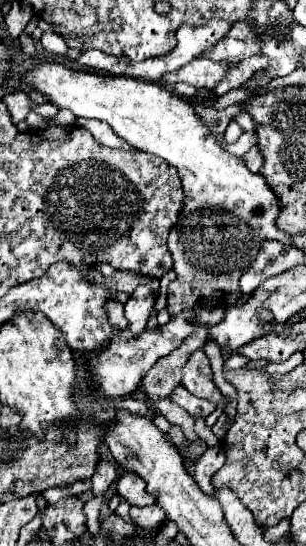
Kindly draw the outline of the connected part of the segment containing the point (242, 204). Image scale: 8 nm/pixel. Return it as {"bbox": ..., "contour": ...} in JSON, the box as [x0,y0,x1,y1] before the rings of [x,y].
{"bbox":[23,60,289,316],"contour":[[[53,60],[37,64],[33,70],[23,74],[23,80],[41,94],[45,94],[49,102],[53,102],[55,106],[67,108],[81,118],[95,118],[107,122],[113,128],[113,132],[125,142],[129,142],[135,148],[141,148],[143,152],[163,158],[167,164],[179,170],[185,192],[185,208],[181,212],[179,222],[169,234],[169,250],[175,262],[173,270],[177,272],[177,278],[169,284],[167,290],[169,316],[177,316],[185,308],[193,308],[193,304],[197,304],[201,298],[221,298],[231,306],[237,300],[237,294],[231,290],[233,286],[237,286],[237,280],[241,278],[245,268],[255,260],[259,242],[261,240],[285,242],[285,238],[289,238],[289,234],[277,230],[275,226],[275,216],[279,214],[281,204],[277,202],[273,190],[269,190],[265,178],[261,178],[261,174],[251,174],[241,158],[231,156],[215,142],[213,132],[205,124],[201,124],[199,116],[195,114],[187,98],[179,98],[177,94],[155,82],[77,72]]]}

